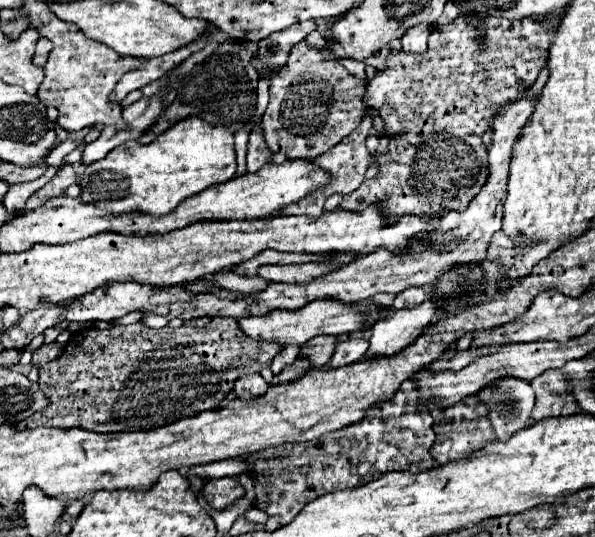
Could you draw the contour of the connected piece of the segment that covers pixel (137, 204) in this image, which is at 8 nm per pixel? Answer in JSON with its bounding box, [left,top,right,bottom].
[80,117,234,217]

